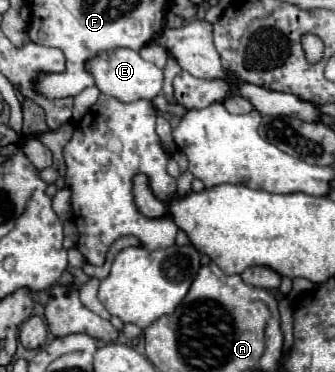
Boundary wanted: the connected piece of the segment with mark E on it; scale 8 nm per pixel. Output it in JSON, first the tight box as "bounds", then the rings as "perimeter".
{"bounds":[85,48,163,102],"perimeter":[[[115,48],[107,52],[99,52],[85,64],[87,72],[91,72],[95,86],[107,94],[117,98],[119,102],[135,102],[135,100],[151,100],[161,92],[163,84],[163,70],[159,70],[153,62],[147,62],[139,56],[139,52],[129,50],[129,48]]]}

